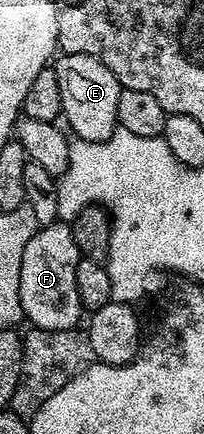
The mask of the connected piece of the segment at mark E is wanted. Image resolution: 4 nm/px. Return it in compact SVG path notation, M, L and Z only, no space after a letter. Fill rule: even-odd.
M86 53L61 54L55 60L54 70L58 77L58 90L62 93L60 113L63 122L68 122L67 130L72 130L75 138L90 143L109 139L118 129L118 97L122 90L118 77L114 77L98 57L90 57Z

